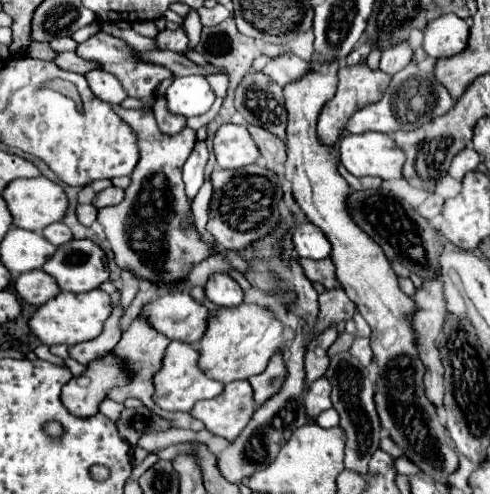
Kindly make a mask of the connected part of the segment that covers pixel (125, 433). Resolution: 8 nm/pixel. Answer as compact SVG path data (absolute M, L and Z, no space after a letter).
M146 406L142 408L124 408L122 418L118 422L118 432L122 434L122 438L134 446L136 440L144 434L144 432L154 432L154 430L168 430L172 428L172 422L162 418L160 414L154 414L152 410L148 410Z

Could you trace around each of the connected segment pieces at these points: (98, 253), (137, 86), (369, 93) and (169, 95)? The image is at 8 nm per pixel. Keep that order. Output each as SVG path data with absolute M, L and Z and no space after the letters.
M76 240L58 246L42 270L58 280L62 292L90 292L108 280L104 250L92 240Z
M100 30L98 34L94 34L92 38L88 38L86 42L78 44L76 54L82 56L82 58L88 58L88 60L96 60L96 62L102 64L102 70L106 70L106 72L110 72L110 74L116 74L124 90L130 92L128 96L134 96L134 98L152 100L152 96L154 96L158 84L164 79L172 78L170 70L166 70L164 66L152 66L152 64L148 64L148 62L142 62L142 60L134 58L134 50L132 50L126 42L122 42L122 40L118 40L118 38L110 36L110 34L106 34L106 32L102 32L102 30Z
M360 62L360 64L354 64L354 66L340 66L340 70L338 70L338 90L324 104L324 108L322 108L320 116L318 116L318 136L320 136L320 140L324 144L332 146L340 138L340 134L344 130L344 124L348 122L348 118L352 116L352 112L360 110L366 104L378 102L384 96L390 80L392 78L386 72L382 72L382 70L370 70L366 62Z
M184 76L174 78L174 82L166 88L164 98L172 114L190 118L208 112L216 96L204 76Z

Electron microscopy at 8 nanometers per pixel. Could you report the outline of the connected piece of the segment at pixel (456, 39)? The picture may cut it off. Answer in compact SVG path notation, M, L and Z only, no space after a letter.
M442 14L438 20L432 20L426 24L424 30L424 50L432 58L450 58L466 48L468 42L468 24L458 18L456 14Z

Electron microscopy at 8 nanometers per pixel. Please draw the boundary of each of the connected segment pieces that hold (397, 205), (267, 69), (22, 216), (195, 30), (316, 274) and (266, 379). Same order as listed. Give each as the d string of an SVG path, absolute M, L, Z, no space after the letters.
M386 186L378 190L362 190L362 192L350 192L348 208L354 218L354 222L374 240L382 246L386 258L390 262L400 262L406 266L412 274L418 274L422 280L438 278L442 274L440 256L444 252L444 244L440 240L438 230L420 216L404 198L392 194Z
M288 52L288 54L282 54L282 56L274 58L272 62L268 62L264 66L264 74L268 78L272 78L274 82L278 82L280 86L286 86L286 84L296 82L298 78L306 76L310 72L310 68L312 68L310 62L306 62L298 56L294 56L292 52Z
M44 176L10 182L6 186L6 190L2 192L2 198L6 200L8 210L10 210L12 218L14 218L14 226L24 228L24 230L32 230L32 232L40 232L48 224L60 222L64 212L66 212L66 206L68 206L68 200L66 200L66 194L64 194L62 186L58 186L56 182L52 182L52 180L44 178Z
M190 10L190 14L184 18L184 30L190 38L188 50L196 50L196 46L200 42L200 30L202 30L202 24L200 24L200 18L198 18L196 10Z
M298 258L298 264L302 266L306 278L310 278L310 282L320 282L324 284L326 288L336 288L340 286L336 276L334 276L334 264L330 258L324 258L324 260L304 260L304 258Z
M282 352L274 354L274 358L270 358L266 370L258 376L250 376L248 382L254 388L254 400L258 406L262 406L262 402L270 400L276 390L282 390L282 382L286 380L286 366L284 366L284 358Z

